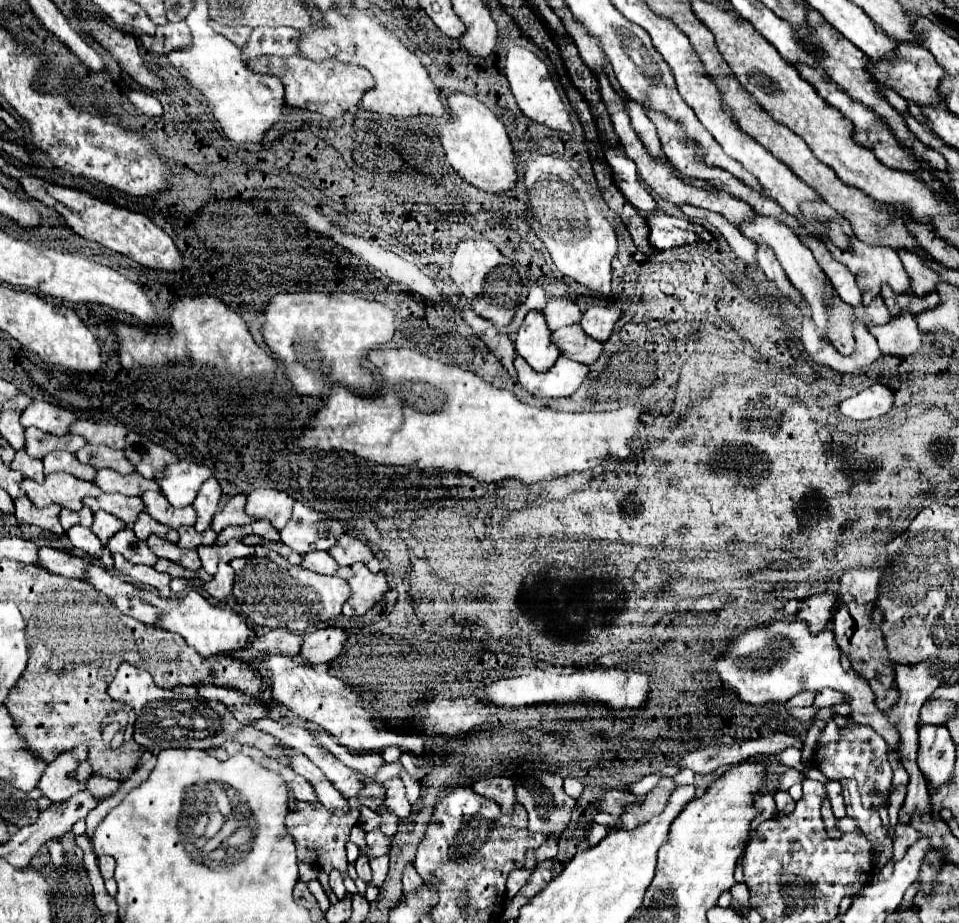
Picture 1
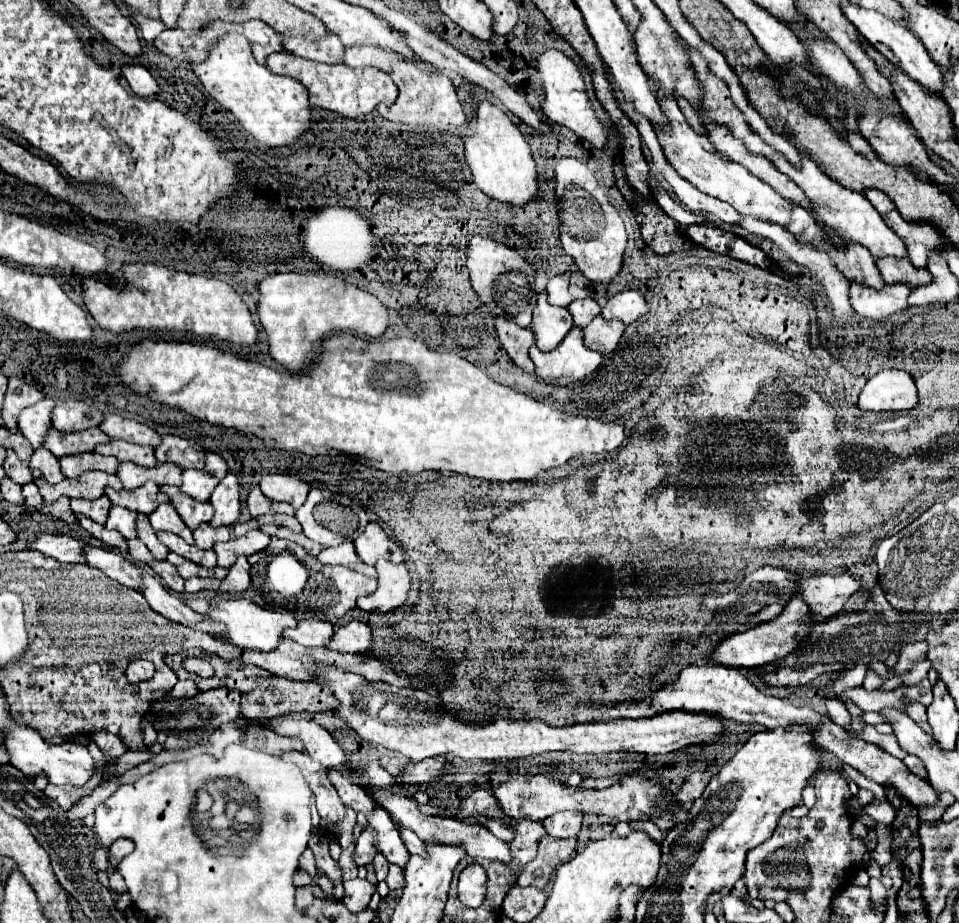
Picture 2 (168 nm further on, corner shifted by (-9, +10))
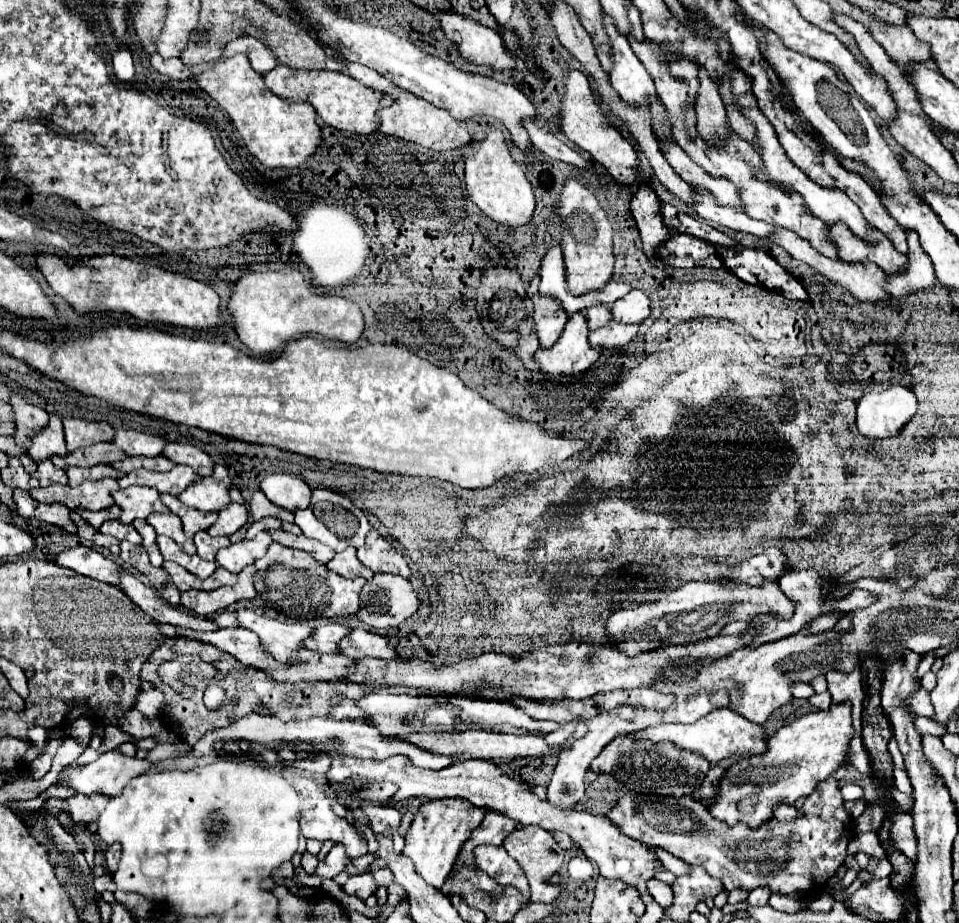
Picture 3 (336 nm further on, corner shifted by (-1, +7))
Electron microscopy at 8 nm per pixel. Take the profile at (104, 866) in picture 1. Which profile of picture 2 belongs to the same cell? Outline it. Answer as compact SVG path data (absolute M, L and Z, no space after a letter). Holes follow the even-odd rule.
M117 839L111 847L109 847L109 863L111 863L111 867L115 869L119 863L121 863L121 859L125 857L125 855L129 855L133 851L133 843L129 841L129 839Z

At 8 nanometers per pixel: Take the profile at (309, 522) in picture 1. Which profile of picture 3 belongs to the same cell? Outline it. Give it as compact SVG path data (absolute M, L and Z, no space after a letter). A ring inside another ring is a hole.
M315 488L313 496L311 496L311 504L305 510L297 510L295 512L295 524L303 530L303 534L307 538L315 538L319 542L323 542L325 546L333 548L335 552L345 550L347 546L359 548L365 544L365 536L371 528L369 520L365 518L365 514L345 496L335 494L327 488Z

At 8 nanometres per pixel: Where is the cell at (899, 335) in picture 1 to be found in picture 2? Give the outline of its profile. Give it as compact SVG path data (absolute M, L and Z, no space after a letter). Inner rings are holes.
M849 281L849 299L853 309L869 319L883 319L897 311L905 311L909 287L899 285L885 285L885 289L873 289L857 281Z

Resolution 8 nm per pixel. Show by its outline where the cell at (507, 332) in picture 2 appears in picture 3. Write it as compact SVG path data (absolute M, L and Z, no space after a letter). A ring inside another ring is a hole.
M531 332L531 334L519 338L519 344L515 346L513 352L519 356L519 360L523 362L523 366L525 366L527 370L539 370L539 366L533 362L533 352L535 352L537 348L539 348L539 340L537 340L537 336Z

